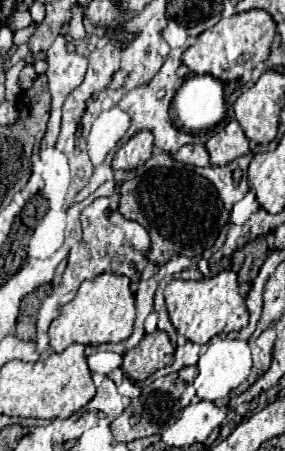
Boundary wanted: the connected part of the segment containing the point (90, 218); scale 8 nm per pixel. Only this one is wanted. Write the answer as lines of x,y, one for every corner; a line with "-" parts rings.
117,194
111,198
97,198
95,202
91,202
83,214
81,214
81,224
83,224
83,238
77,242
75,248
71,248
69,252
69,264
63,272
61,284
57,286
57,290
53,290
53,294
49,298
43,300
39,312
37,312
37,336
35,336
35,344
37,344
37,352
45,354
49,350
49,338
47,338
47,328
53,322
53,318
59,316
59,308
67,302
73,300
73,296
77,294
77,288
83,280
91,280
91,276
97,276
99,272
119,272
127,278
131,278
131,282
139,282
139,280
147,280
151,276
157,274
159,266
151,264
145,258
145,252
151,244
147,230
131,220
125,220
119,212
119,198

